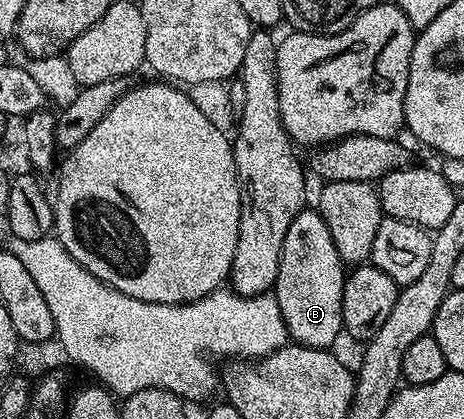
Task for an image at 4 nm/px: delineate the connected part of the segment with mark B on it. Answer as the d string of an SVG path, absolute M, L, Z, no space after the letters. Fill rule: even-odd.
M315 209L301 210L298 216L294 216L294 224L286 228L286 240L282 240L282 256L278 260L278 276L274 287L278 308L282 308L282 320L293 343L319 350L335 347L336 337L341 337L344 329L342 292L345 277L346 264L338 256L338 248L334 246L334 236L330 236L330 228L326 228L326 220L322 220Z

